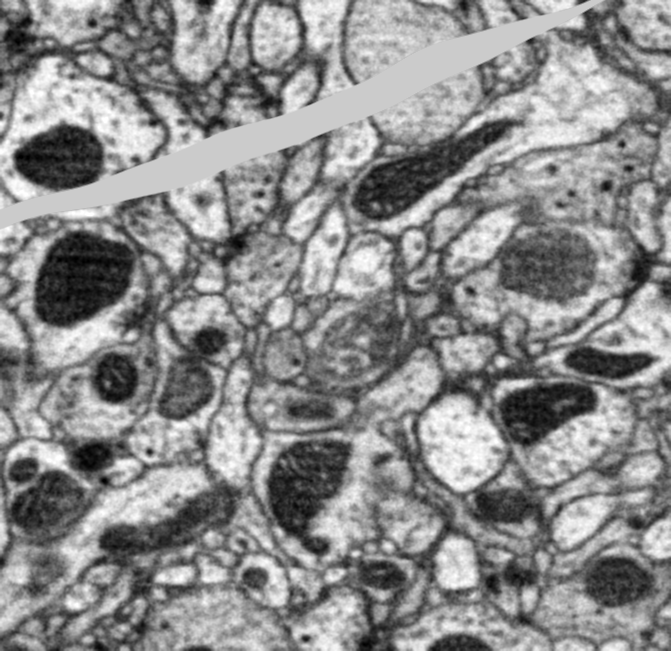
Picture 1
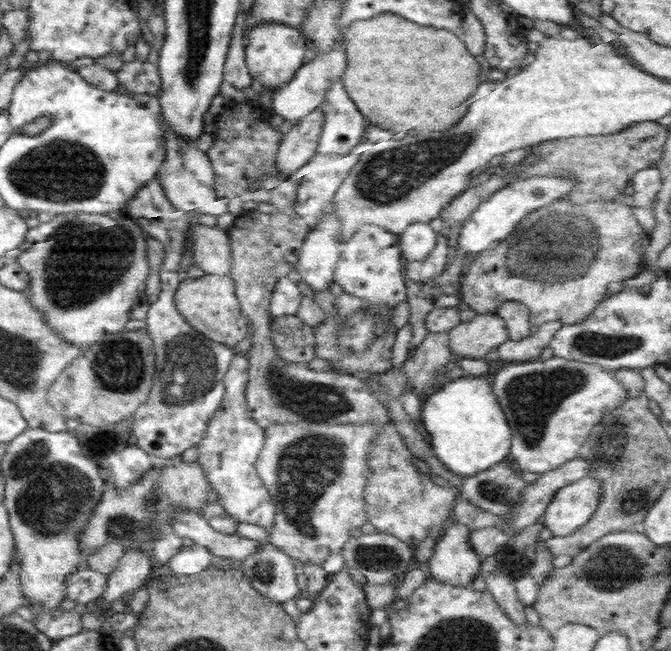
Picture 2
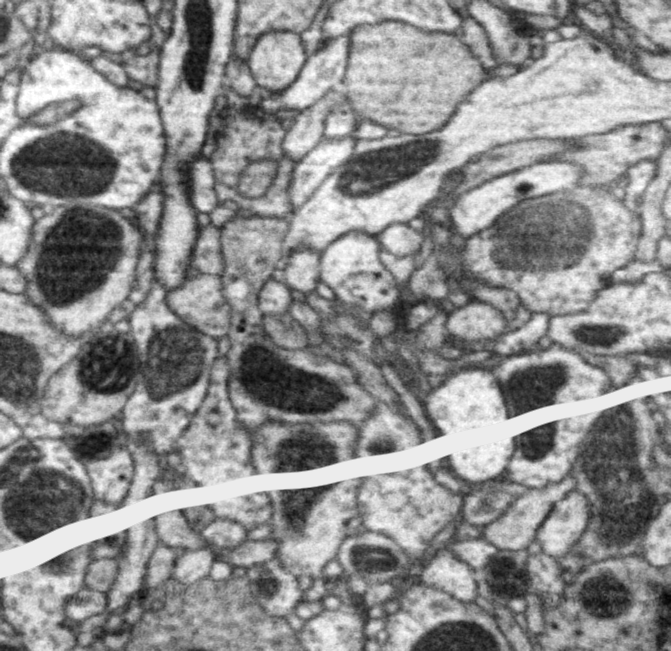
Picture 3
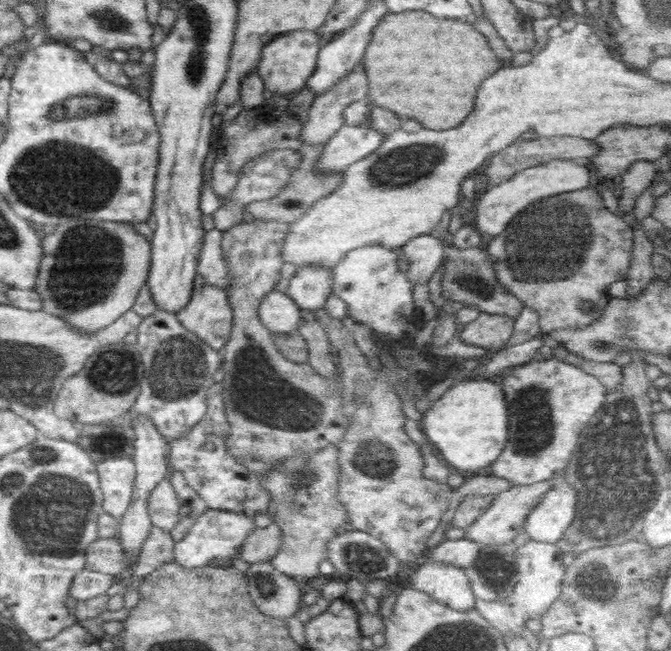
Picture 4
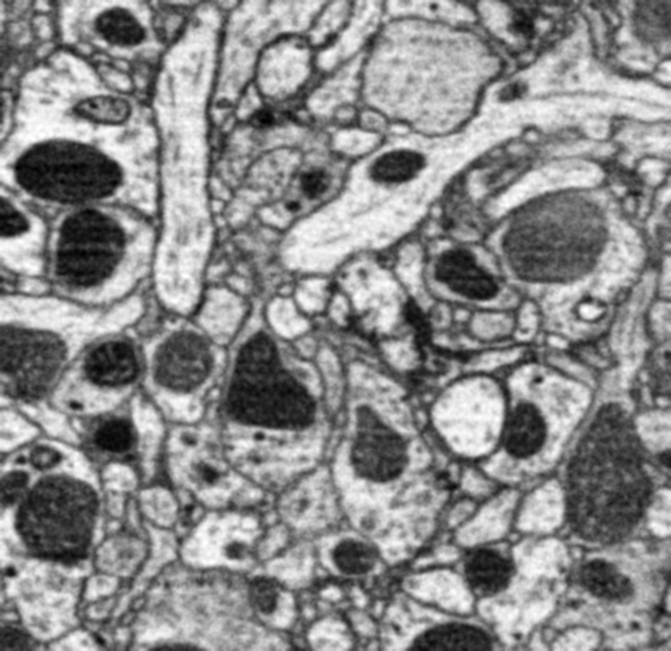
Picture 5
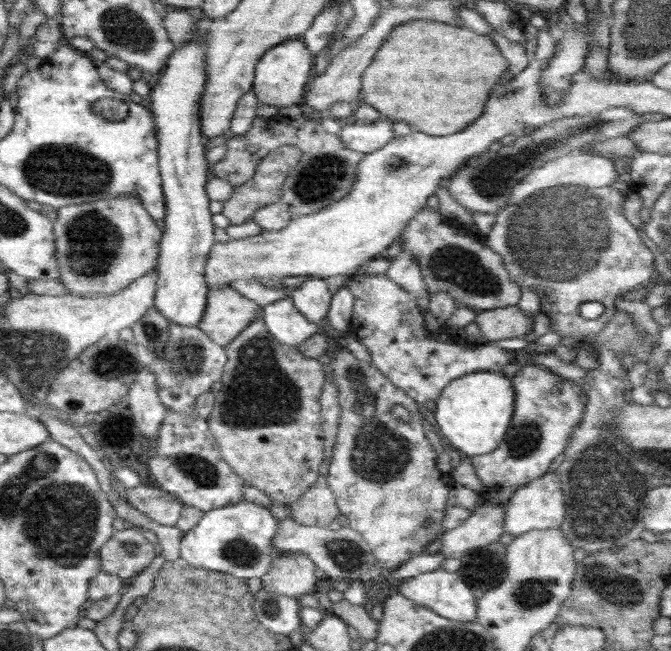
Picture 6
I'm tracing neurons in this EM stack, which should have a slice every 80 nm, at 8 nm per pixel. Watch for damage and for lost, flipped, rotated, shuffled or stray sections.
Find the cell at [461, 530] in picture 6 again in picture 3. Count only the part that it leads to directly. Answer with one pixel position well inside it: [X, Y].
[519, 527]

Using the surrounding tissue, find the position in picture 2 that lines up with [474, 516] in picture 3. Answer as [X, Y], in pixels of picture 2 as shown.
[471, 507]

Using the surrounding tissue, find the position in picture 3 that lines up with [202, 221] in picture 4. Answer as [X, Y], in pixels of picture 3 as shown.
[203, 217]

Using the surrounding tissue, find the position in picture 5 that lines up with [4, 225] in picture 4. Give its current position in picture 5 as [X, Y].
[5, 210]

